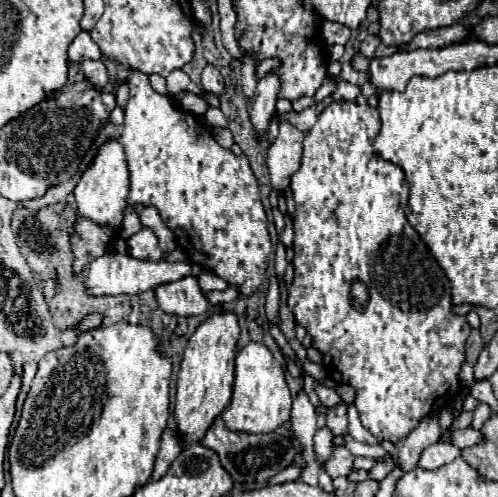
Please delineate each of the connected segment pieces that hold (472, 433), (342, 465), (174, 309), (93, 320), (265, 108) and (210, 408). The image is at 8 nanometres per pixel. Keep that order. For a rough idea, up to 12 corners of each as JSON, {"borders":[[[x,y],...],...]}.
{"borders":[[[472,428],[448,430],[456,448],[474,446],[482,434]],[[338,446],[324,470],[332,480],[352,472],[354,456]],[[192,276],[162,284],[158,306],[168,314],[196,316],[208,300]],[[88,314],[78,322],[76,332],[88,332],[102,324],[102,314]],[[270,72],[258,82],[248,104],[260,136],[276,114],[280,80]],[[212,314],[178,372],[176,428],[198,442],[232,398],[238,316]]]}

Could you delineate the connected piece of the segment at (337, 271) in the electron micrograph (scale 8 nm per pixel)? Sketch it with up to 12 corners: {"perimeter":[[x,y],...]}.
{"perimeter":[[332,102],[292,176],[288,306],[362,426],[460,394],[470,324]]}

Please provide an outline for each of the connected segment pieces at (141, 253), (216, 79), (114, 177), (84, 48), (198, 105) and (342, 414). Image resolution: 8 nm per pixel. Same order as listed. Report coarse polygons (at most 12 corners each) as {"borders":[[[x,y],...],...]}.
{"borders":[[[150,228],[128,240],[128,252],[142,260],[160,260],[164,254]],[[208,64],[202,72],[202,88],[220,96],[224,80],[216,66]],[[118,138],[74,188],[78,214],[120,228],[128,168]],[[80,32],[68,48],[68,60],[100,60],[88,32]],[[192,92],[174,96],[184,110],[206,114],[208,104]],[[346,404],[330,408],[328,428],[334,436],[348,432]]]}

